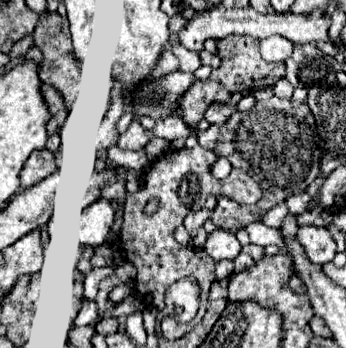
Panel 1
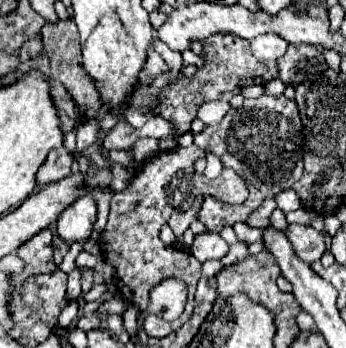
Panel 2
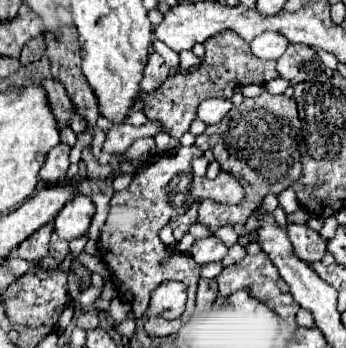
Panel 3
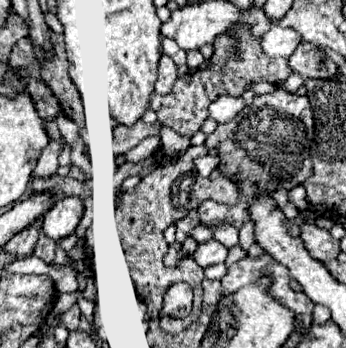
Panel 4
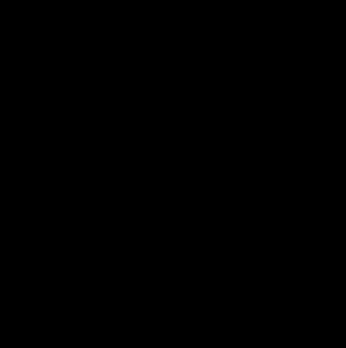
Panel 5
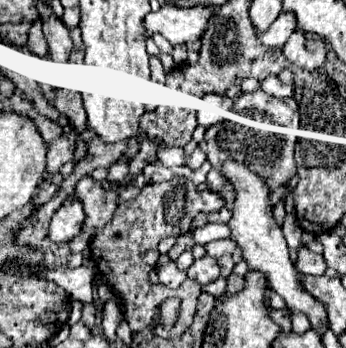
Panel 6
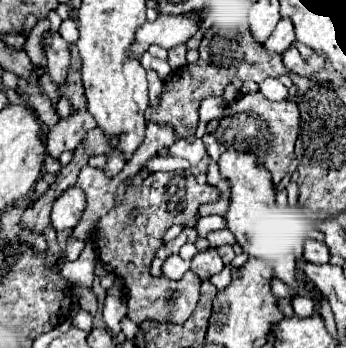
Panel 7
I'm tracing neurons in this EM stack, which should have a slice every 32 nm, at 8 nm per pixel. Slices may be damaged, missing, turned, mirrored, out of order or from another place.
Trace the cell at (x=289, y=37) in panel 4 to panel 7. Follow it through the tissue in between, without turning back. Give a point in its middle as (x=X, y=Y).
(x=284, y=35)

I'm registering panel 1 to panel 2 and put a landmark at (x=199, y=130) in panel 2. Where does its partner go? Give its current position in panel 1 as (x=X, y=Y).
(x=205, y=131)

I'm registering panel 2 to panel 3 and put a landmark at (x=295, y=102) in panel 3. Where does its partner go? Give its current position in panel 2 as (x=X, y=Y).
(x=295, y=102)

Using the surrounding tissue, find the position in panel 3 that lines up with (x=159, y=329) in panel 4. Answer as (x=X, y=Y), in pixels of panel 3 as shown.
(x=145, y=331)

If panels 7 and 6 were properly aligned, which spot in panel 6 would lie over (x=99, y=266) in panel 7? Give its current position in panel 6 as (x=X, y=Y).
(x=97, y=276)

